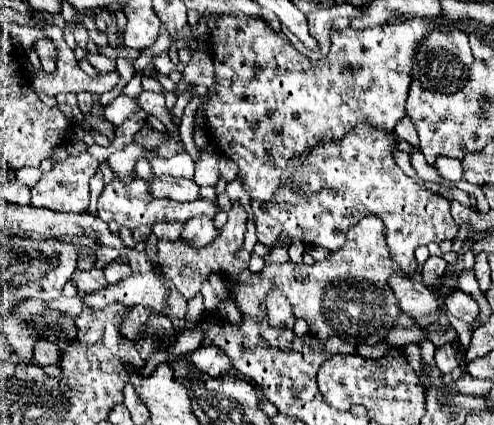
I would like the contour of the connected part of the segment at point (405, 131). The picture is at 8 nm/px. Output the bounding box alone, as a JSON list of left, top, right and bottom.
[394,116,418,146]

